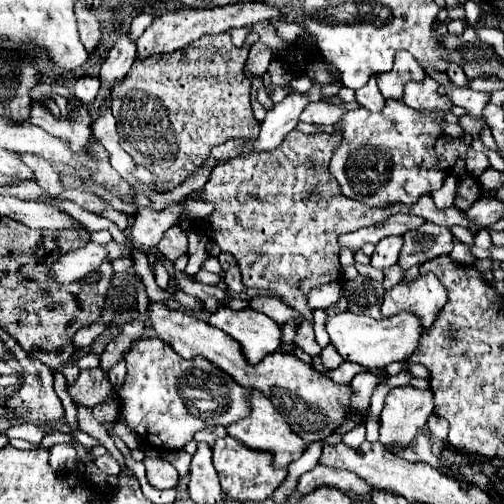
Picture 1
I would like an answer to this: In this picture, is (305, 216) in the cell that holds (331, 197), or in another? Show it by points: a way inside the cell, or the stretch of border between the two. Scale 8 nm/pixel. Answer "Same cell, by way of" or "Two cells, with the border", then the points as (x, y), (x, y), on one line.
Same cell, by way of (322, 203)

